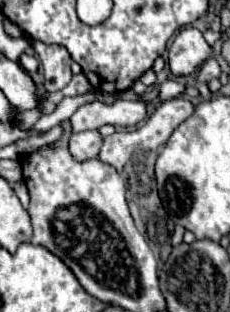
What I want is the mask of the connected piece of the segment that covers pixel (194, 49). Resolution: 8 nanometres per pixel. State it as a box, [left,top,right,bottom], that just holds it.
[169,27,211,75]

